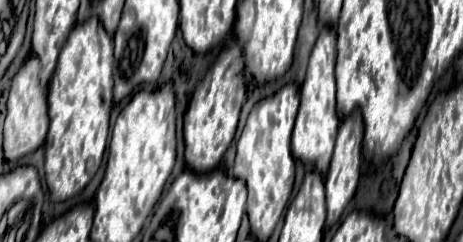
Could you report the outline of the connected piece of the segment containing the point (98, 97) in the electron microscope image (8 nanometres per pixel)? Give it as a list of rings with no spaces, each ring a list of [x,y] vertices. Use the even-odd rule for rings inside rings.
[[[98,17],[76,25],[58,57],[48,87],[50,131],[44,143],[46,183],[56,203],[78,195],[102,163],[112,111],[112,61],[112,37],[104,31]]]

